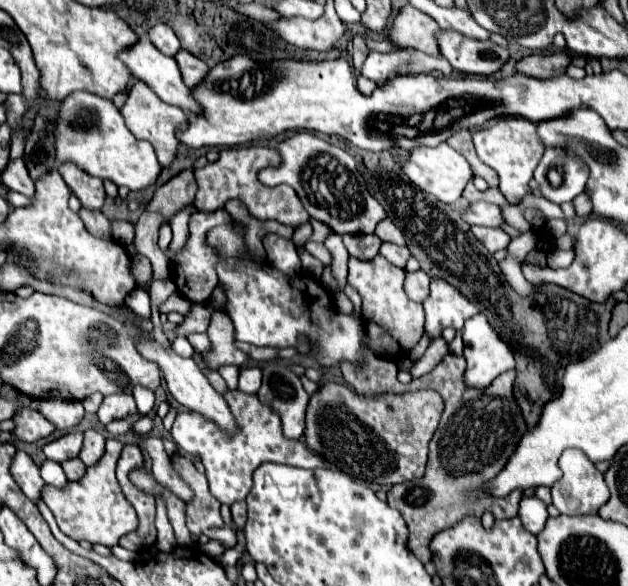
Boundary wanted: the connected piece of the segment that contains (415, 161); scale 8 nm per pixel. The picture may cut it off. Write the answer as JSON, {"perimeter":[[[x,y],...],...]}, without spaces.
{"perimeter":[[[446,142],[436,148],[416,148],[410,152],[406,160],[394,156],[394,162],[400,166],[400,170],[410,178],[412,184],[416,184],[420,190],[436,196],[442,202],[456,202],[466,186],[468,180],[472,180],[472,170],[464,156],[460,156],[454,148],[450,148]]]}

